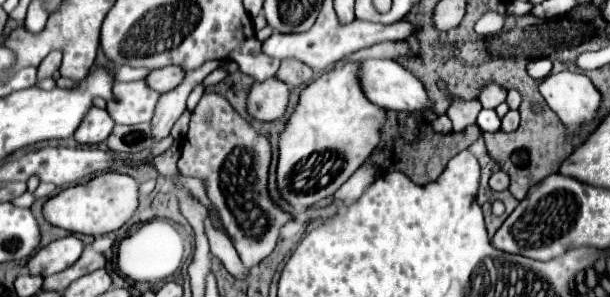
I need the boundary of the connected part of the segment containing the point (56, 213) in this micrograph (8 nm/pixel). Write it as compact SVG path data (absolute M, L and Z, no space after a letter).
M106 171L102 175L92 177L86 183L62 189L44 203L42 213L44 219L54 227L62 227L70 233L96 237L120 229L132 217L136 207L138 207L138 181L132 179L130 175Z

